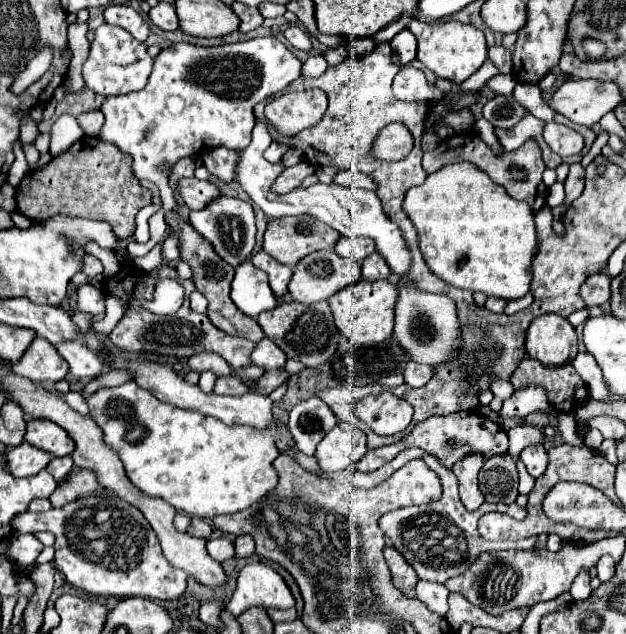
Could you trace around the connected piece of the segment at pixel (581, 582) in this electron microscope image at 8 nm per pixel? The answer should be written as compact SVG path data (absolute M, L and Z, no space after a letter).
M579 572L579 576L575 578L573 586L571 586L571 596L581 602L587 600L591 596L591 586L589 586L589 572Z

